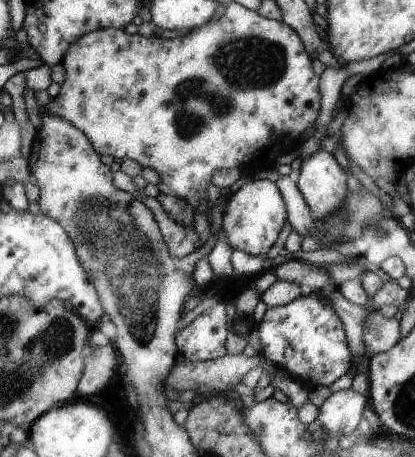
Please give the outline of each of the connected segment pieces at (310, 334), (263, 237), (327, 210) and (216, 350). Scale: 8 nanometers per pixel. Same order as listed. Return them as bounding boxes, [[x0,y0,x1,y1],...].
[[257,289,352,386],[223,178,286,255],[296,150,350,218],[176,304,228,361]]

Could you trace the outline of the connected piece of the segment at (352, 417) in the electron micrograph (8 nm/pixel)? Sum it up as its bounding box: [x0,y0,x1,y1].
[317,388,366,437]

